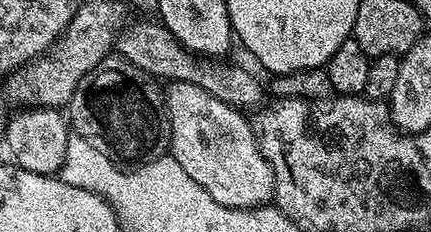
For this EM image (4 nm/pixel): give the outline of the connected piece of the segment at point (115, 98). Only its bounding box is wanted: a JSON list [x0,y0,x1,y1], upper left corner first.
[65,54,171,164]

